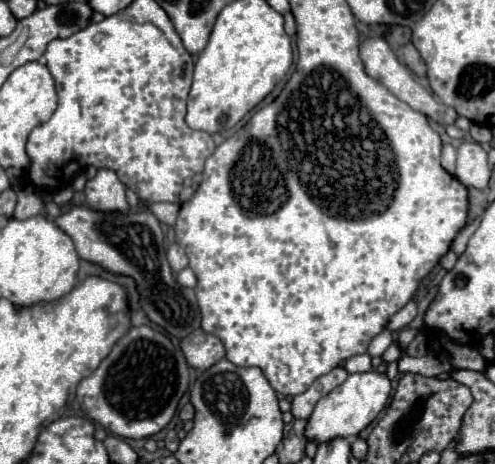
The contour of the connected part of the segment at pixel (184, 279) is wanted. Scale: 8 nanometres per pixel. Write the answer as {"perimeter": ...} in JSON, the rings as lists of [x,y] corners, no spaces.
{"perimeter":[[[186,267],[178,273],[177,281],[182,287],[196,287],[196,281],[198,281],[198,279],[196,279],[194,271],[192,271],[190,267]]]}

